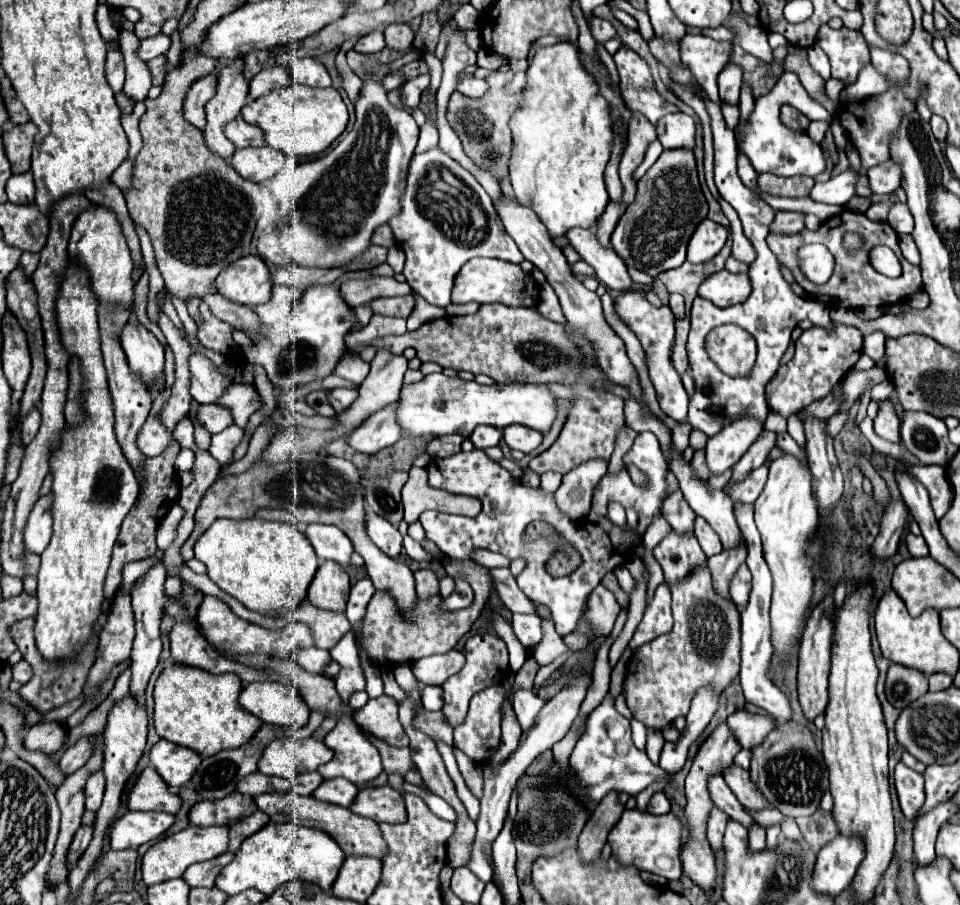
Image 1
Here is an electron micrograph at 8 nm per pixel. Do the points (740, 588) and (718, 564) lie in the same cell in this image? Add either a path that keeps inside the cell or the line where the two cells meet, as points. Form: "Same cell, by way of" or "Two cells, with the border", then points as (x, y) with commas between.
Two cells, with the border (731, 601), (730, 584), (732, 578), (734, 578), (735, 573), (738, 572), (738, 570), (746, 563)

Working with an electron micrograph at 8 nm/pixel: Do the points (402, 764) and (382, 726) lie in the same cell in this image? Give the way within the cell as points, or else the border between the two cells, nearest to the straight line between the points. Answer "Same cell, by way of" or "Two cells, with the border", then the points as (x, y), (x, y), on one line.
Two cells, with the border (367, 733), (373, 734), (374, 736), (377, 736), (378, 738), (385, 740), (388, 744), (390, 744), (390, 746), (409, 747)

